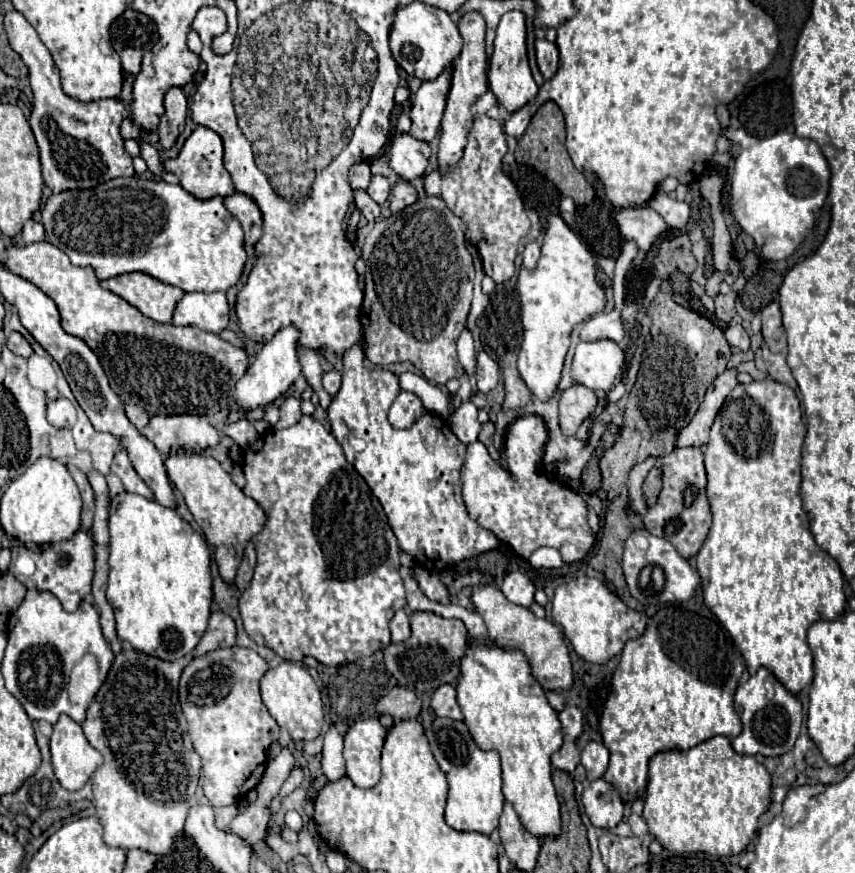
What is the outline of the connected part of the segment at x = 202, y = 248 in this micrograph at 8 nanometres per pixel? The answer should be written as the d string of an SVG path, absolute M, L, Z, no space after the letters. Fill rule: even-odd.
M130 176L130 178L114 178L114 180L108 180L96 188L90 188L90 190L68 190L68 192L62 192L62 194L54 194L50 196L50 200L46 202L46 210L42 210L42 222L46 224L46 236L54 242L56 248L60 248L62 244L62 250L68 254L68 258L72 260L72 264L76 266L92 266L96 270L96 276L98 280L106 280L106 278L112 278L112 276L120 276L120 274L128 274L128 272L146 272L166 284L172 284L172 286L178 286L182 288L184 292L216 292L216 290L228 290L232 288L240 276L242 276L242 270L244 270L244 264L246 264L246 248L244 248L244 230L242 230L242 224L226 210L224 202L220 196L214 196L214 198L208 198L208 200L200 200L192 194L188 194L180 184L168 184L164 180L146 180L146 178L138 178L138 176Z

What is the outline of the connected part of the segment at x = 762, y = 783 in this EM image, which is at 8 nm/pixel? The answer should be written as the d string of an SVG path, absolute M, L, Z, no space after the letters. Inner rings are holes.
M712 736L690 750L668 750L650 758L642 816L648 832L670 852L740 854L756 836L758 816L768 806L768 770L754 756L736 754L726 736Z

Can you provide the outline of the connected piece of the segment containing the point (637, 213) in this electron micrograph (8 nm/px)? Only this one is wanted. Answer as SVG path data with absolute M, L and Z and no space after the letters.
M638 206L638 208L624 208L616 214L616 224L626 240L636 240L640 250L650 252L654 244L670 232L670 226L664 222L664 218L652 210L650 206Z

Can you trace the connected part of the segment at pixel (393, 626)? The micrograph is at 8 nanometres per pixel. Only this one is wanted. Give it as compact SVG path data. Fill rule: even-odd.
M404 610L396 612L396 616L390 622L390 630L392 630L392 642L404 642L410 638L410 618Z

